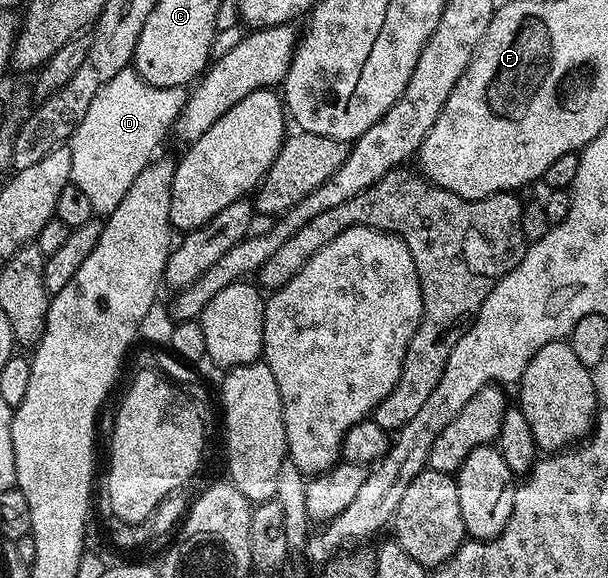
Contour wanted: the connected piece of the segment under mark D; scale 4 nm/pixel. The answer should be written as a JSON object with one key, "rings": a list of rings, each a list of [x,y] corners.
{"rings":[[[134,69],[119,70],[113,80],[106,82],[93,96],[93,104],[89,104],[89,112],[85,112],[85,120],[77,124],[75,133],[69,139],[71,147],[71,181],[89,200],[92,211],[96,215],[106,216],[121,204],[129,184],[133,182],[143,170],[152,165],[151,157],[155,149],[163,142],[166,134],[172,133],[177,116],[187,103],[189,93],[187,86],[150,86],[144,78],[140,78]]]}

